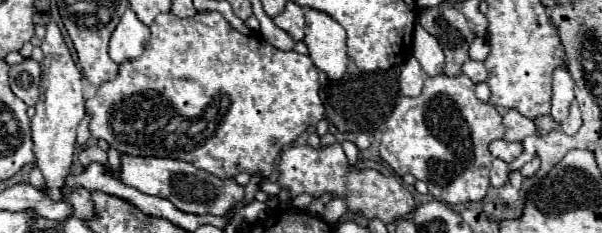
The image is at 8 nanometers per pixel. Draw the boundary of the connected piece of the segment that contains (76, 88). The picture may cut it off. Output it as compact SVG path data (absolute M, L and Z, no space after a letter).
M47 24L47 34L43 38L41 50L45 58L41 60L41 84L39 84L41 98L37 100L35 104L37 112L31 118L33 150L35 150L37 168L47 178L47 188L43 192L55 200L61 200L63 194L59 194L59 190L63 188L63 178L69 174L71 168L77 126L85 116L83 82L81 82L81 72L77 70L57 24Z

